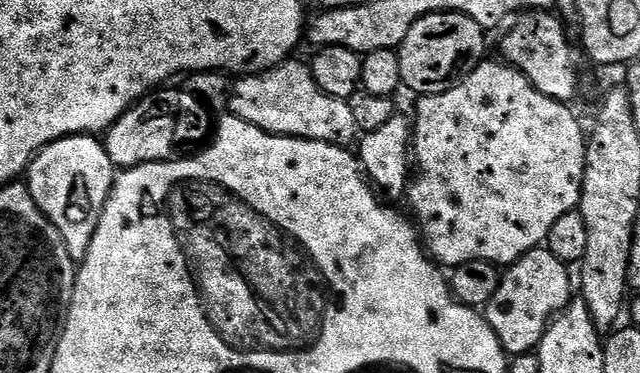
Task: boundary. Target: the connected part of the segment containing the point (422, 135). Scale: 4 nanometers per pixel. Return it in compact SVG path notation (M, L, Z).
M501 60L489 61L482 61L480 66L476 66L447 92L418 97L417 119L414 117L411 122L411 158L415 163L415 177L407 187L407 203L413 209L412 217L419 227L428 253L445 268L462 266L471 260L483 260L492 262L498 268L508 268L527 252L538 249L548 239L555 220L559 220L559 216L567 216L567 212L578 209L581 204L587 134L581 131L580 120L569 111L570 107L566 103L551 100L551 96L543 96L543 92L535 89L523 72Z

